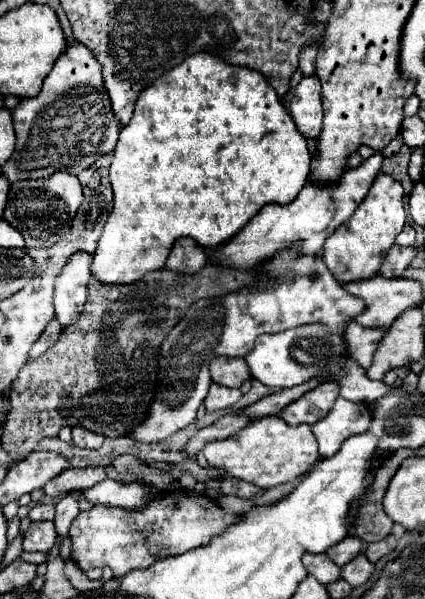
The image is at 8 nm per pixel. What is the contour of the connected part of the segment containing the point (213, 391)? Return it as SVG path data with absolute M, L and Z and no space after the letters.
M211 384L209 386L209 394L203 400L207 412L217 412L217 410L225 410L231 408L233 404L237 404L237 400L241 398L241 390L235 388L225 388L219 384Z

